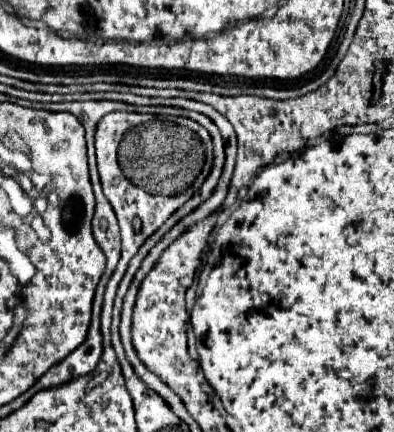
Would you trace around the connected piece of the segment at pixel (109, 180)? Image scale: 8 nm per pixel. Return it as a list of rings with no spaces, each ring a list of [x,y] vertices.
[[[111,112],[97,124],[95,148],[103,192],[117,214],[123,242],[121,260],[107,284],[101,312],[101,320],[111,320],[117,286],[129,266],[129,260],[137,254],[141,244],[155,234],[165,220],[181,208],[191,194],[195,194],[197,188],[201,188],[211,168],[213,142],[209,132],[189,118]]]

